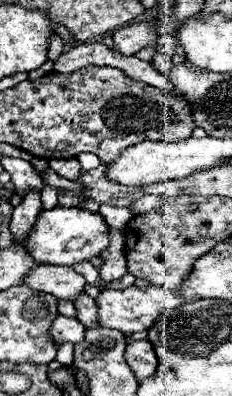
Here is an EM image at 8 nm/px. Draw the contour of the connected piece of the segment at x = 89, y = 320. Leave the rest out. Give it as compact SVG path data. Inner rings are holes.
M79 296L79 300L75 300L75 308L77 308L77 318L85 324L87 330L101 328L101 324L99 324L99 306L91 296Z

